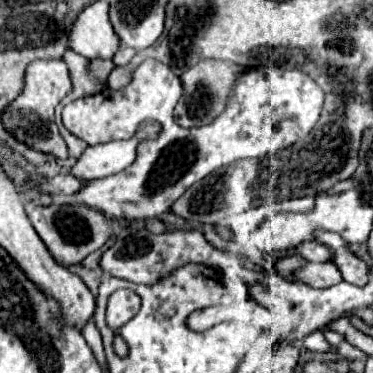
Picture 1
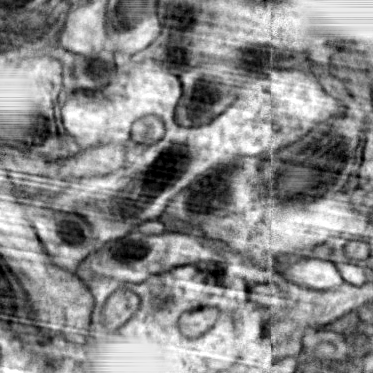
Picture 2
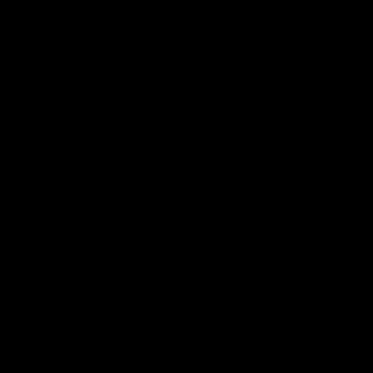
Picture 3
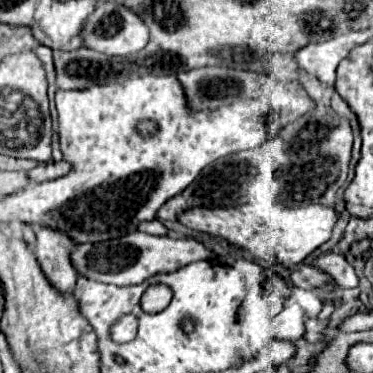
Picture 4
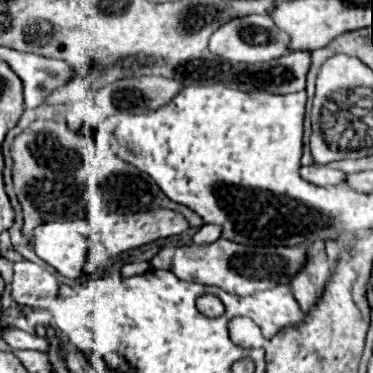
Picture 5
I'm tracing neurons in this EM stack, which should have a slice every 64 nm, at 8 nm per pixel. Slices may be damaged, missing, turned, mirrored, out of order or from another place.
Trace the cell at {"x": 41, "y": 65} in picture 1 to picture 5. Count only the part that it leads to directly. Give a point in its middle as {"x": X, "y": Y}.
{"x": 350, "y": 100}

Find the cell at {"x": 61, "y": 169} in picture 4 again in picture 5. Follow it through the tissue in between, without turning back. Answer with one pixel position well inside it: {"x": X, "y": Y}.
{"x": 321, "y": 176}

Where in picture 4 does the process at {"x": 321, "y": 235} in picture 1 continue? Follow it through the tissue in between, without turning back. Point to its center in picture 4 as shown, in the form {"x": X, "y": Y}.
{"x": 343, "y": 273}

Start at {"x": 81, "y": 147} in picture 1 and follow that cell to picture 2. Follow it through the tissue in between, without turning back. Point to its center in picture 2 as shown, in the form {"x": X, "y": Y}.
{"x": 70, "y": 149}

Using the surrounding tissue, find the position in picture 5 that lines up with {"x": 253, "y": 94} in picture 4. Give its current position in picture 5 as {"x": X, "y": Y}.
{"x": 103, "y": 106}

